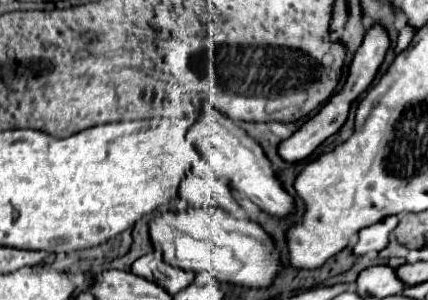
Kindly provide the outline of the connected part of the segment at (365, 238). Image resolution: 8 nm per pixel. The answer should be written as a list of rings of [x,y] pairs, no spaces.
[[[389,216],[389,218],[385,218],[385,220],[381,220],[379,224],[375,224],[375,226],[369,226],[369,228],[365,228],[365,230],[361,230],[359,234],[357,234],[357,244],[351,248],[351,252],[355,254],[355,256],[363,256],[363,254],[367,254],[367,252],[381,252],[385,246],[387,246],[387,242],[389,242],[389,234],[391,234],[391,230],[397,226],[397,216]]]

